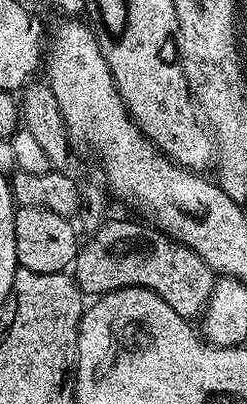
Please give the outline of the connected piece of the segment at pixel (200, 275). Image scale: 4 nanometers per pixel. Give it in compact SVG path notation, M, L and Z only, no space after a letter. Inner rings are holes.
M108 221L101 222L91 232L92 240L85 242L76 255L74 278L85 296L108 295L123 287L145 287L158 293L183 319L192 321L204 314L218 279L198 253L143 222Z

